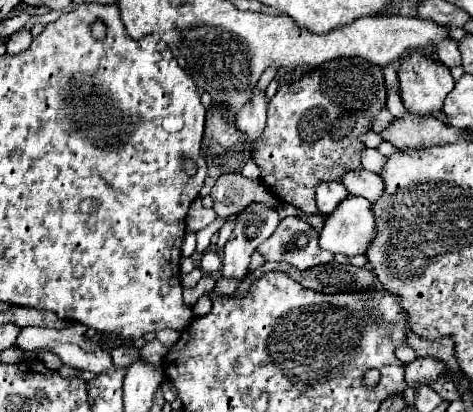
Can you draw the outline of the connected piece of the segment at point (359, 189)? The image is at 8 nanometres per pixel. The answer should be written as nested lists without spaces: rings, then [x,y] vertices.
[[[367,170],[347,172],[341,182],[349,190],[349,194],[363,196],[369,202],[377,202],[381,198],[381,192],[385,190],[381,176],[379,174],[373,174],[373,172],[367,172]]]

